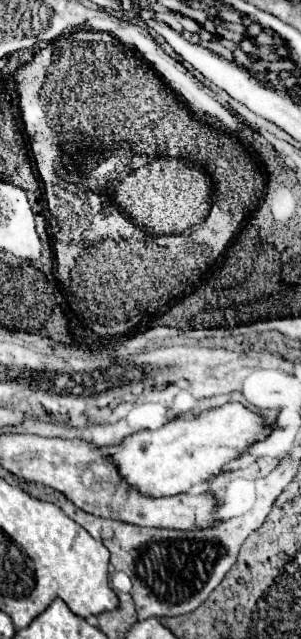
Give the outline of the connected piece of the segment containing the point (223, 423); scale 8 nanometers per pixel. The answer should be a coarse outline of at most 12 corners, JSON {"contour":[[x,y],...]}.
{"contour":[[241,403],[127,437],[109,457],[151,497],[185,493],[267,439]]}

